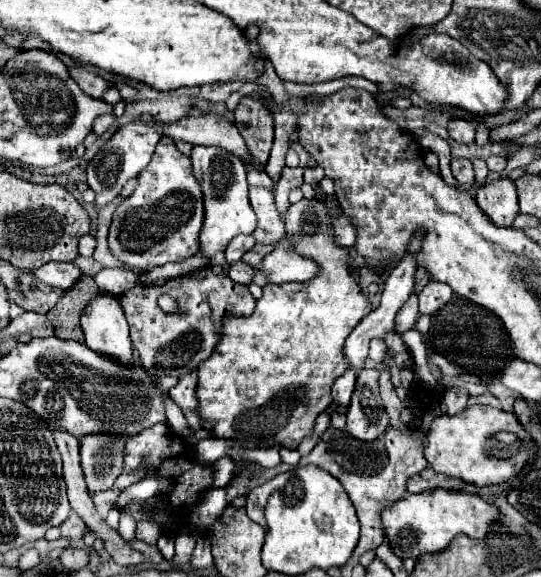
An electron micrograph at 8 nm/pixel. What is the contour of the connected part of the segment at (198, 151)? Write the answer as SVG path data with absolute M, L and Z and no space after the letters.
M193 146L191 152L193 174L203 190L203 204L205 204L205 220L199 234L199 252L207 258L207 266L227 266L225 248L237 234L251 234L255 226L255 214L247 198L247 178L245 166L227 150L219 146Z

